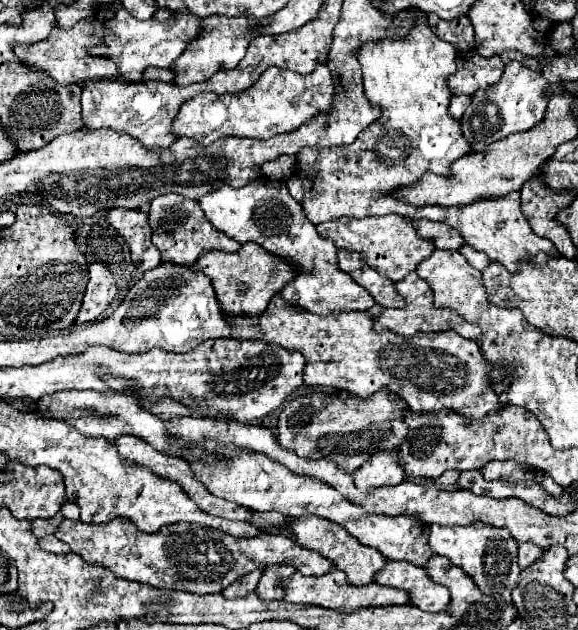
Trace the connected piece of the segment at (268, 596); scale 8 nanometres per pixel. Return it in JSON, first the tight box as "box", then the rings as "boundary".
{"box":[257,566,297,600],"boundary":[[[273,566],[263,570],[263,576],[257,584],[257,596],[261,600],[281,600],[283,598],[283,582],[289,580],[297,570],[291,566]]]}

